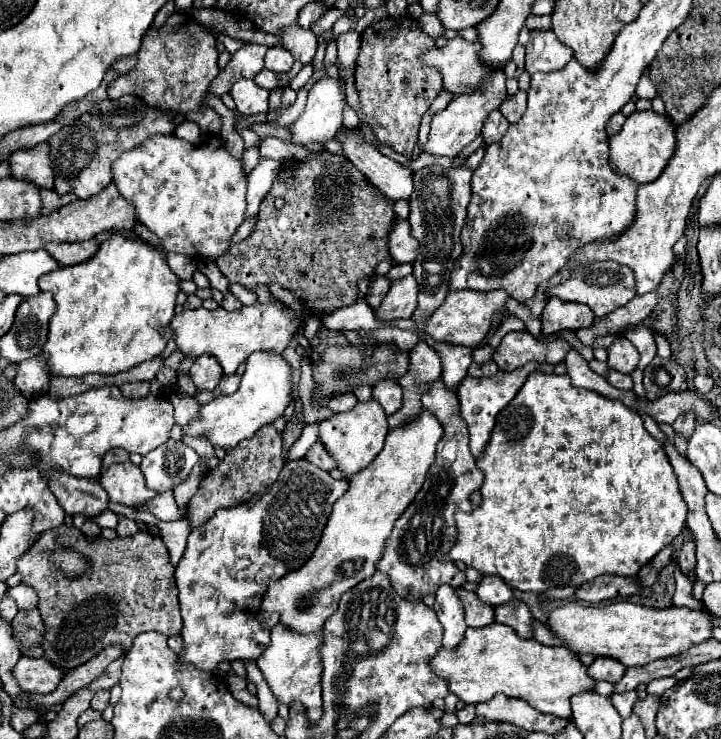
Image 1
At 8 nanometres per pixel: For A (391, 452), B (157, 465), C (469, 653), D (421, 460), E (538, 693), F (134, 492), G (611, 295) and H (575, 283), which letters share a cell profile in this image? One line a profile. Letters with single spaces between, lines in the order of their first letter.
A D
B
C E
F
G H

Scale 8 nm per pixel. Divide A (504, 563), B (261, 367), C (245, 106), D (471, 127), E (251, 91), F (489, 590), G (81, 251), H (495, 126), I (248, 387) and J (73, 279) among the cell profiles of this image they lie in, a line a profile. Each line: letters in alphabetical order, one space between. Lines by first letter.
A
B I
C E
D
F
G
H
J

